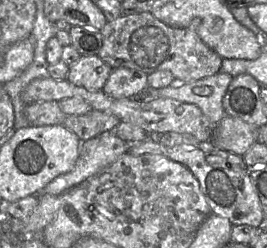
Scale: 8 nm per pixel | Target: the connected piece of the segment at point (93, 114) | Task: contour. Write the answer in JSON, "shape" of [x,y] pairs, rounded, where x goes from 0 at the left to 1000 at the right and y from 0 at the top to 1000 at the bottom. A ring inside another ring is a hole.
{"shape":[[[341,444],[315,464],[251,464],[236,504],[277,532],[303,569],[326,569],[438,508],[453,484],[416,460]]]}

